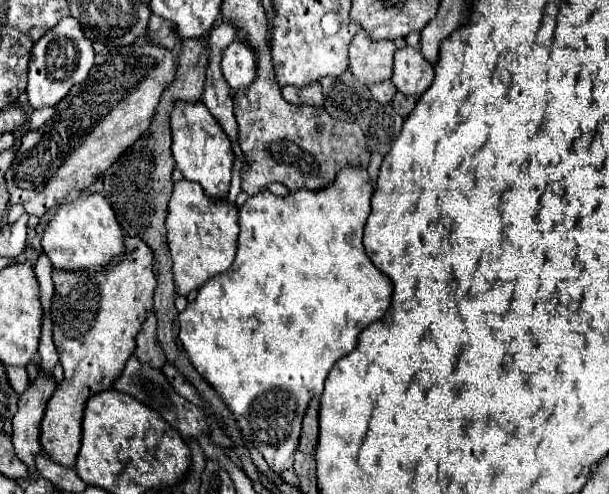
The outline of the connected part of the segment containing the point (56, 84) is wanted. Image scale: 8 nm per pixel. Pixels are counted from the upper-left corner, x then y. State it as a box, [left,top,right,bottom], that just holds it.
[27,16,93,108]

